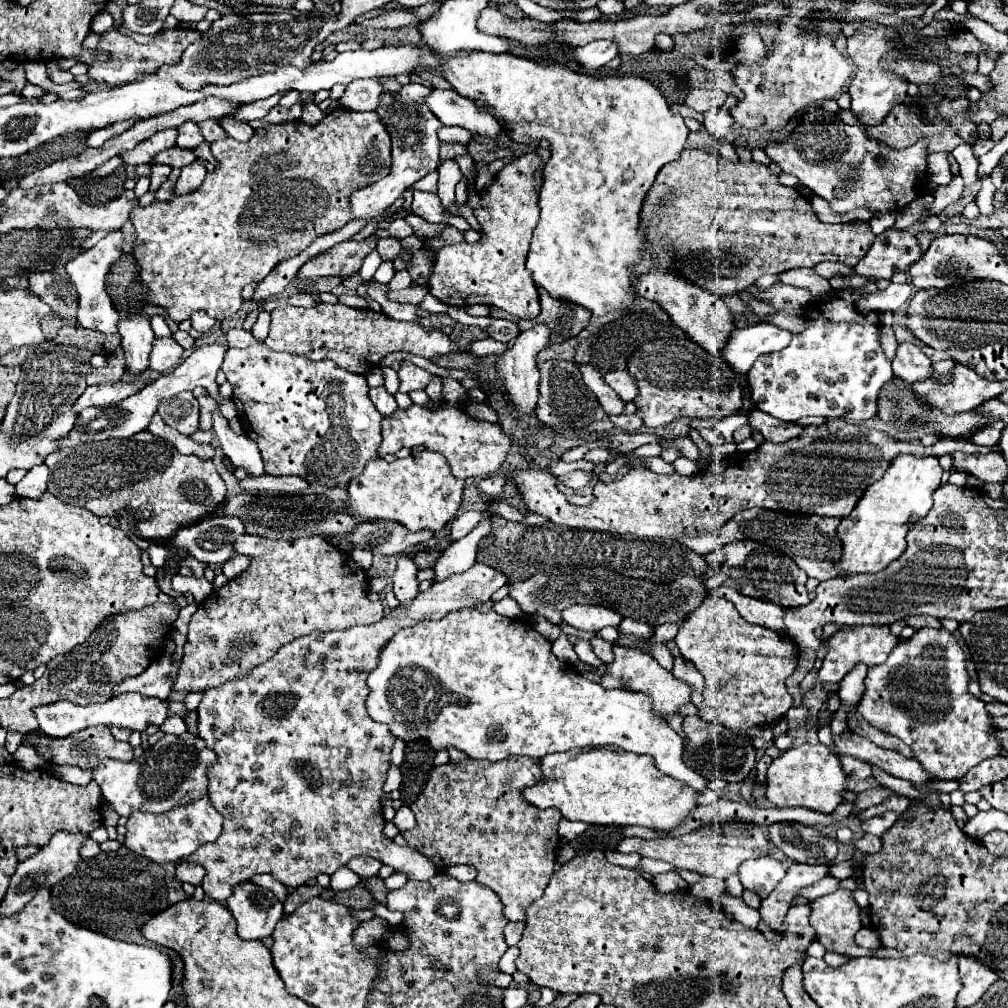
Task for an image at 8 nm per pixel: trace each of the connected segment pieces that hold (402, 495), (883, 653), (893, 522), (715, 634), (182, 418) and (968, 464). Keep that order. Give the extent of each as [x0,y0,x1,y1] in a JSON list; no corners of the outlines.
[[345,450,463,530],[819,626,897,684],[835,454,943,576],[675,594,797,730],[159,392,199,434],[951,452,1007,484]]

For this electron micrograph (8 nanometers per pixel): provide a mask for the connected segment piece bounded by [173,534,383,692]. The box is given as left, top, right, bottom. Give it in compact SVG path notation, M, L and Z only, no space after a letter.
M243 534L235 538L233 550L239 556L249 556L251 564L225 586L215 588L211 596L201 602L197 612L191 616L189 634L183 648L185 654L173 686L173 690L177 692L205 692L233 678L241 678L251 668L273 658L283 644L307 636L313 630L345 630L357 624L375 624L383 618L381 602L371 602L367 598L369 580L365 570L351 558L349 552L341 552L339 548L325 542L321 536L307 536L297 540L269 540Z

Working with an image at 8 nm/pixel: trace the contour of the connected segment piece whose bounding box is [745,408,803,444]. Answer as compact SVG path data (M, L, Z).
M753 410L753 412L745 412L749 416L749 424L753 430L761 432L765 440L769 442L787 442L791 438L797 438L803 430L801 424L791 424L791 422L781 422L761 410Z

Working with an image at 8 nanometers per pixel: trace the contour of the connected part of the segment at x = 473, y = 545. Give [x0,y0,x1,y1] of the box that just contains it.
[435,512,491,582]

